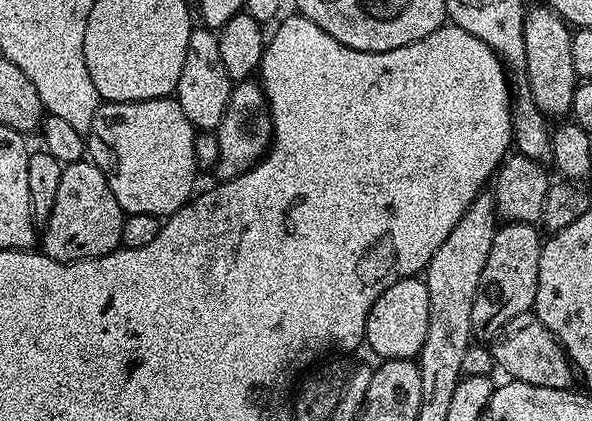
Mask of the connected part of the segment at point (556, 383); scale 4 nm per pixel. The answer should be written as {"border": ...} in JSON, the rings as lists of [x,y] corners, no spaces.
{"border":[[[535,311],[523,312],[518,314],[518,318],[510,318],[510,322],[506,322],[506,326],[502,326],[502,330],[491,340],[490,347],[492,349],[492,359],[497,369],[501,368],[505,372],[505,377],[513,380],[521,380],[530,386],[546,386],[547,388],[572,388],[572,376],[574,380],[574,369],[571,360],[568,359],[564,348],[554,338],[554,334],[550,334],[550,330],[546,330],[546,326],[540,324],[540,319],[536,317]]]}

